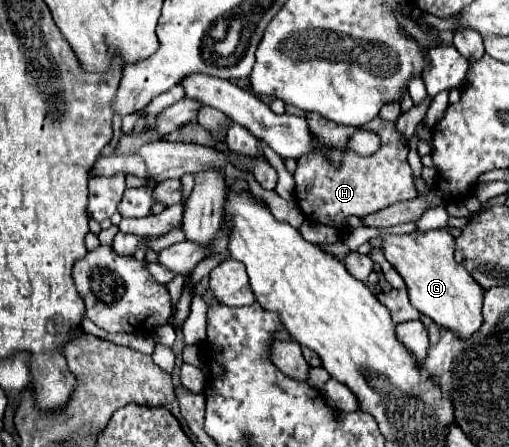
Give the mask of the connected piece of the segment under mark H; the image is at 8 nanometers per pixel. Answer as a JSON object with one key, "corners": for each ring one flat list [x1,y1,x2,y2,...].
{"corners":[[308,113,306,121,310,133,314,135,316,141,320,141,322,147,340,149,344,153,344,159,338,167,328,163,328,159,320,151,310,151,298,159,298,169,294,173,296,201,308,221,344,229,346,227,344,221,350,215,364,217,368,213,376,213,378,209,390,207,398,201,408,201,418,197,412,179,412,169,408,165,408,143,398,133,396,123,386,123,380,115,374,117,368,123,368,129,380,133,382,147,372,157,358,157,352,151,346,151,346,141,350,135,348,131,352,131,352,127,330,123,318,113]]}

